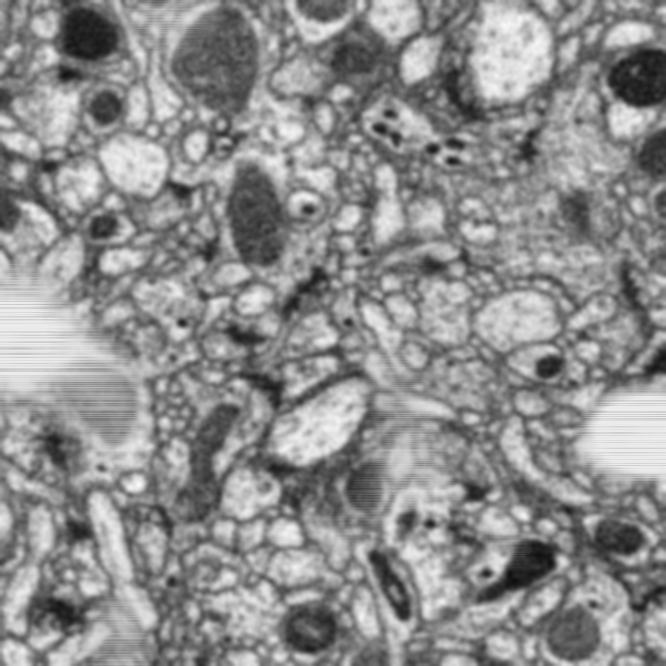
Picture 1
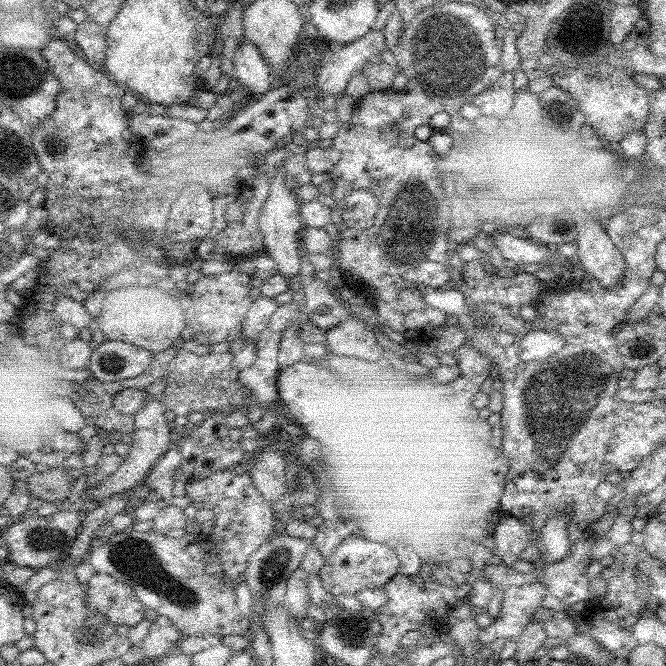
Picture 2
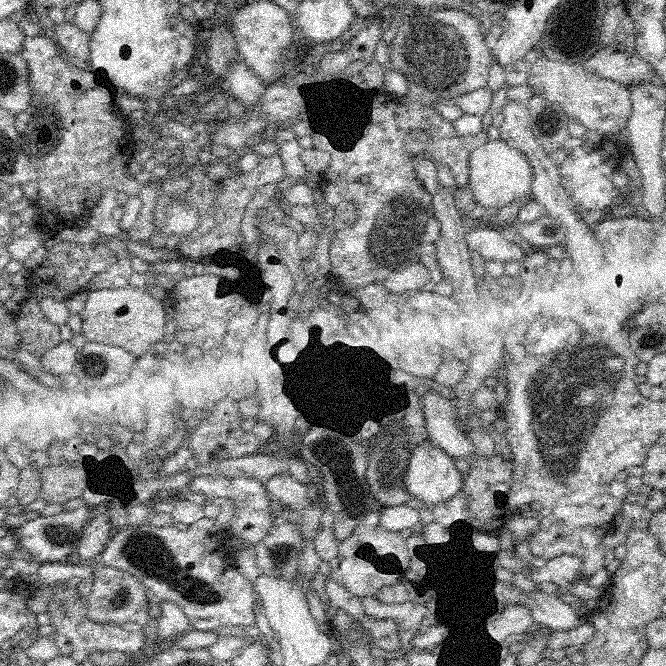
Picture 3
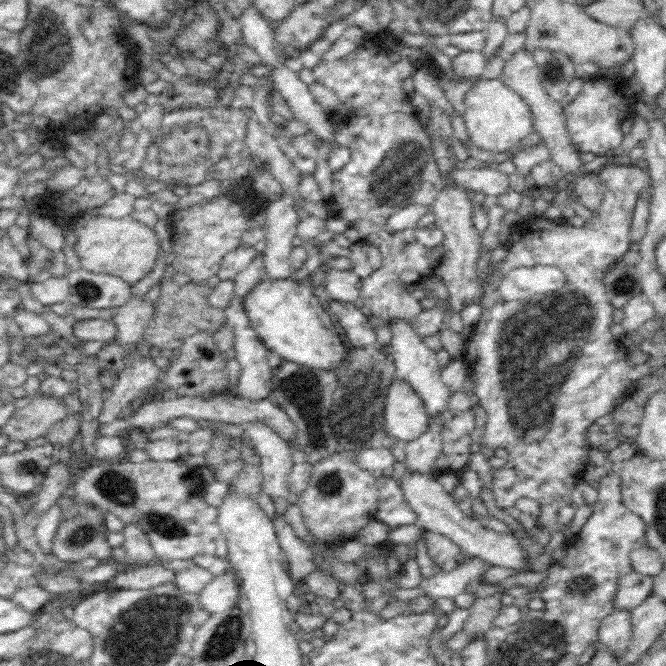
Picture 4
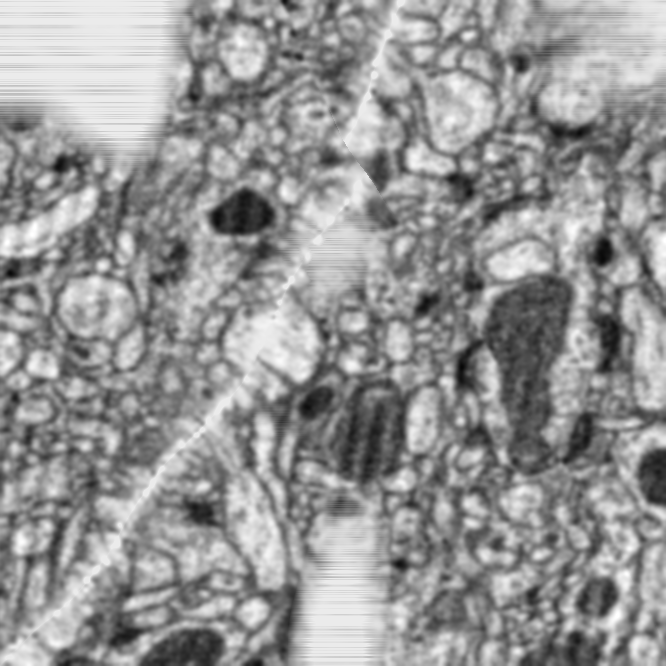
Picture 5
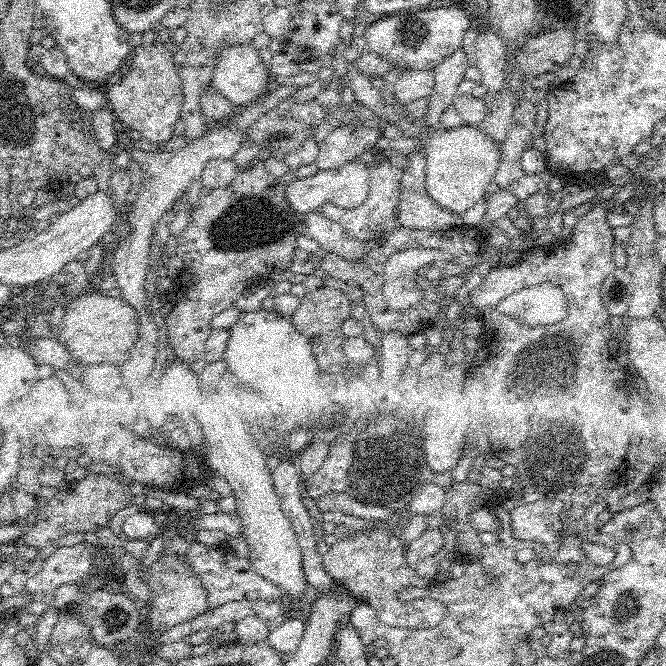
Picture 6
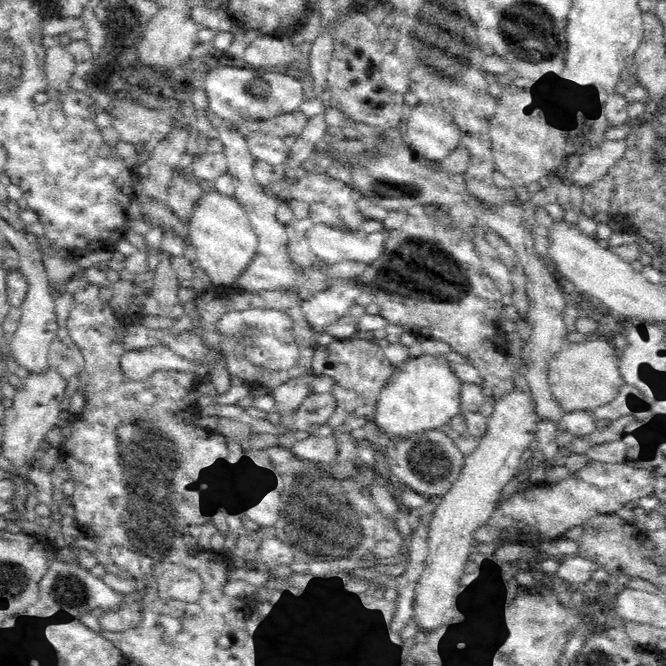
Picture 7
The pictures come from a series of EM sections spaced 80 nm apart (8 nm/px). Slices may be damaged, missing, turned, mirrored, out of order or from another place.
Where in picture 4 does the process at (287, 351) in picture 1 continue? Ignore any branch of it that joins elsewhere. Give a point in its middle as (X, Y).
(341, 285)

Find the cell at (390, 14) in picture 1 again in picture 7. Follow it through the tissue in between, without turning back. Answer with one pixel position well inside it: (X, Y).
(431, 131)

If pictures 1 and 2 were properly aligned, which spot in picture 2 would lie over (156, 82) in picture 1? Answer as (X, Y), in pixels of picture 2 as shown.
(509, 82)

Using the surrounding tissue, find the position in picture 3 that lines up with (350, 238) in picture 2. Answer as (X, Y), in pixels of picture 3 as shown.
(338, 241)

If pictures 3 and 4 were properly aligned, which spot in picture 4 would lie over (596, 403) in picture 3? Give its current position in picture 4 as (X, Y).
(569, 353)

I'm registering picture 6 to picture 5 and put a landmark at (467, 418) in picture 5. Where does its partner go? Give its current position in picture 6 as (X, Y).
(487, 437)

